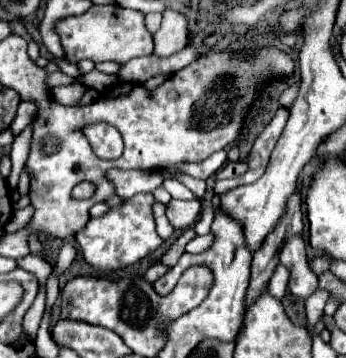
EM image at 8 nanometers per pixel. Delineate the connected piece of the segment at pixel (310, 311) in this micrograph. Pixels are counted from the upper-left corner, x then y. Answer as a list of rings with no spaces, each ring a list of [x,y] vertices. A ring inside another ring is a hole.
[[[318,289],[305,300],[305,309],[307,315],[306,328],[311,338],[313,337],[313,326],[315,326],[315,324],[319,321],[329,296],[330,294],[328,291]]]

